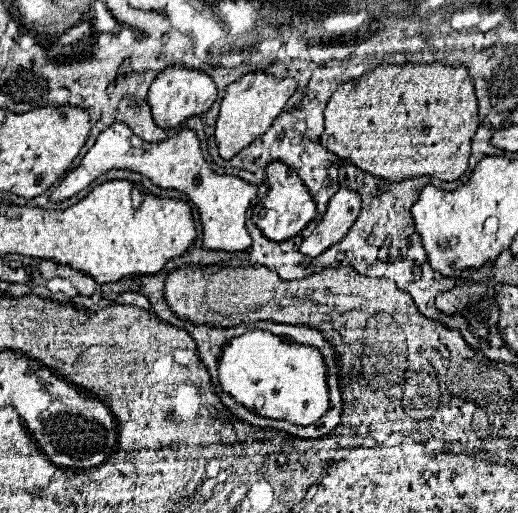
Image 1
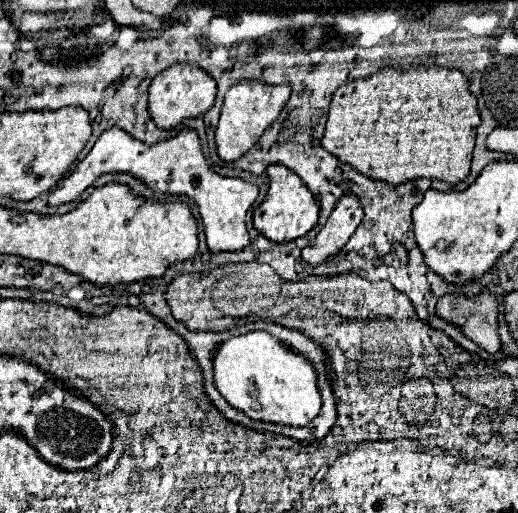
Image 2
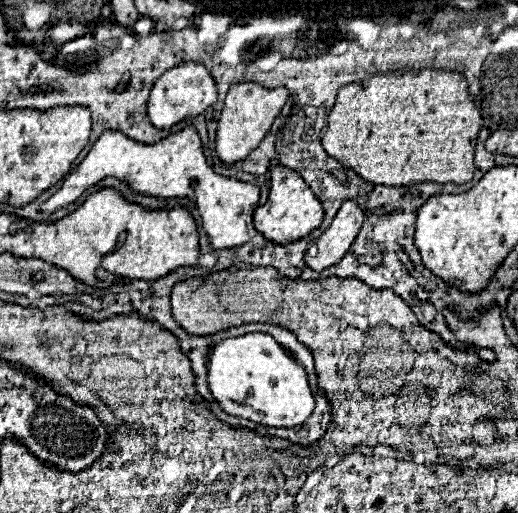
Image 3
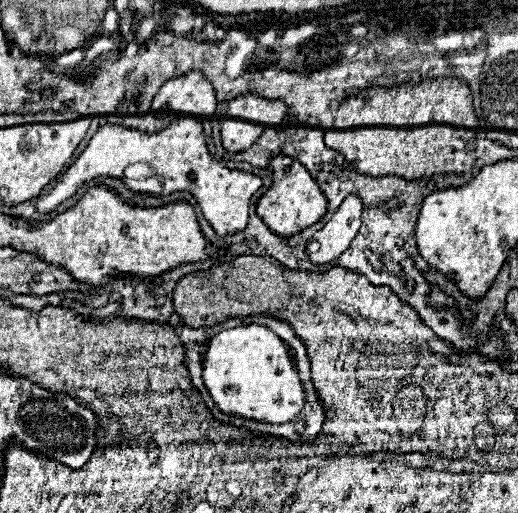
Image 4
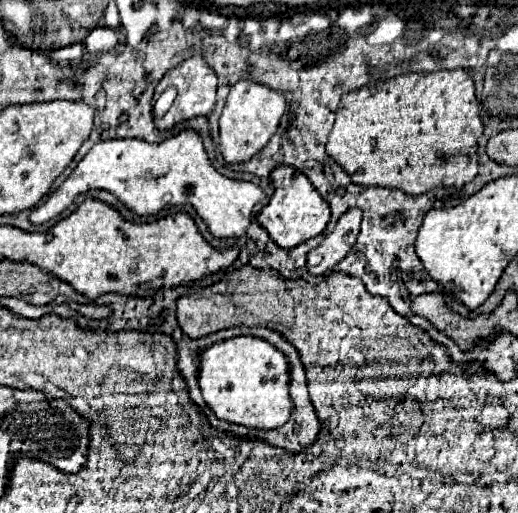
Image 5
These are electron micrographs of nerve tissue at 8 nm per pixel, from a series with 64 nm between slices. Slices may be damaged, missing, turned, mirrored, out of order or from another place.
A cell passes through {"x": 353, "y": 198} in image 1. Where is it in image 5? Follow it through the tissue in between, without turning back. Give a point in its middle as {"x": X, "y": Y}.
{"x": 336, "y": 247}

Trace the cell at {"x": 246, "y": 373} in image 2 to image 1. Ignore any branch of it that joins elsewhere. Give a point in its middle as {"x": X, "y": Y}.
{"x": 279, "y": 379}

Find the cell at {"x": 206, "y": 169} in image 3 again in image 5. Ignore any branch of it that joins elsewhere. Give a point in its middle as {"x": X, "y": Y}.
{"x": 149, "y": 178}

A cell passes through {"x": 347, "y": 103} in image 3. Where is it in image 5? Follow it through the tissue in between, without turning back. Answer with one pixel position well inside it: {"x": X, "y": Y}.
{"x": 419, "y": 132}

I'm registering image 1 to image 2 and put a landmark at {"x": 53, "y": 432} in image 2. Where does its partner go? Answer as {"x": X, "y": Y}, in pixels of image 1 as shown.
{"x": 53, "y": 432}

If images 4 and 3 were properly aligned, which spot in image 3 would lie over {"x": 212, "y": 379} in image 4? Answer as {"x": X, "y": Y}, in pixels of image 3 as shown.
{"x": 212, "y": 385}

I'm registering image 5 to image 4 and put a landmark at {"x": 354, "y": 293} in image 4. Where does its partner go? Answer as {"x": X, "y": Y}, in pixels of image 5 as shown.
{"x": 354, "y": 300}

